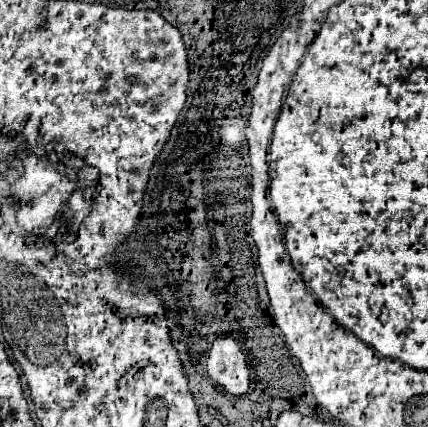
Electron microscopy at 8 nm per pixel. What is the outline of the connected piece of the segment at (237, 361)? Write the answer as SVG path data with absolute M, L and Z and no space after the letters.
M218 337L208 353L208 375L230 395L244 395L250 386L250 373L244 359L236 341Z

